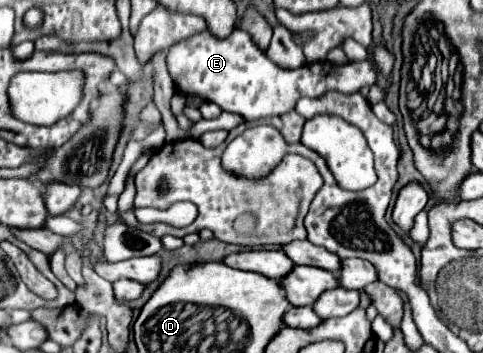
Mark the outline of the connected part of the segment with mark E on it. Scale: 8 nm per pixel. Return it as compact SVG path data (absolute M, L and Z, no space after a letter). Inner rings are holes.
M234 29L232 35L222 41L208 31L202 31L182 43L176 43L166 55L166 67L174 79L176 91L184 95L200 95L206 101L218 103L224 111L242 115L246 121L288 113L300 97L318 99L326 91L350 95L362 87L372 87L378 83L378 69L370 59L348 61L340 67L340 71L326 61L297 69L278 67L254 45L250 35L240 29Z

